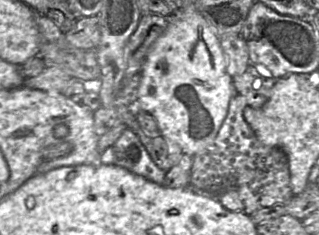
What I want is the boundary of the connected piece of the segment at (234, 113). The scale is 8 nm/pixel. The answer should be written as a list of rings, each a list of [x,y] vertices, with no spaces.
[[[250,64],[244,73],[232,77],[232,94],[227,116],[214,143],[192,157],[189,183],[197,193],[214,197],[226,209],[246,215],[264,207],[285,204],[293,197],[287,155],[278,147],[260,142],[244,118],[246,107],[263,107],[276,82],[272,76],[264,75],[264,66],[255,66]]]

